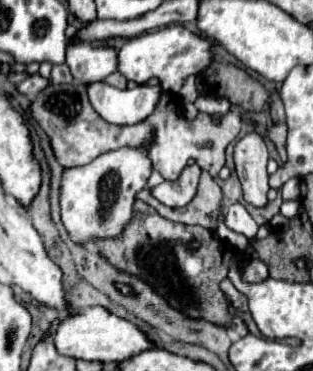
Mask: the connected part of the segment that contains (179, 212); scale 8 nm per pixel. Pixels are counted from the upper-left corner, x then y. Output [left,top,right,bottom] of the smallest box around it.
[137,170,223,230]

